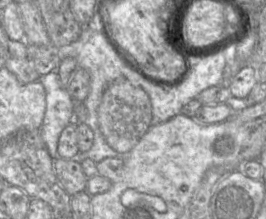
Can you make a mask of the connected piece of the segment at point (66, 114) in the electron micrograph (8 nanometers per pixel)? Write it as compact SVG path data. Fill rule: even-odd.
M56 71L40 75L45 90L46 110L40 127L40 135L52 159L60 158L57 153L58 140L63 129L70 123L75 101L66 88L62 87Z

